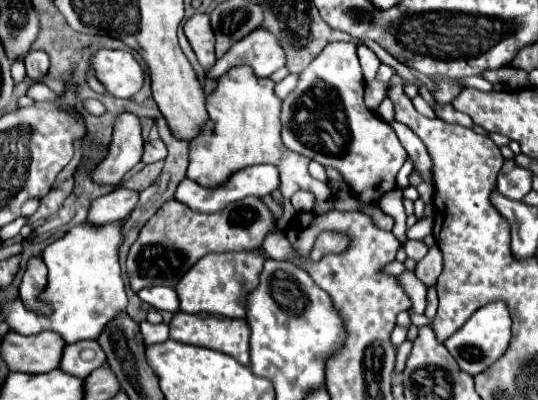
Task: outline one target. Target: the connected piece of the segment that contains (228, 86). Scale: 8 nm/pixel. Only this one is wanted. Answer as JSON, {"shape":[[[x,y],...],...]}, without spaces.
{"shape":[[[248,65],[232,67],[218,79],[218,85],[212,93],[206,95],[206,111],[208,121],[200,127],[198,137],[194,137],[190,145],[190,165],[188,177],[194,177],[200,185],[216,187],[226,181],[234,171],[256,165],[256,163],[270,163],[280,171],[280,193],[283,196],[283,214],[278,218],[277,225],[281,229],[287,228],[295,219],[295,210],[290,199],[292,193],[298,189],[306,189],[314,193],[316,205],[312,213],[328,213],[334,207],[334,199],[326,183],[316,181],[308,173],[310,159],[294,153],[284,147],[280,139],[280,111],[282,99],[274,93],[274,81],[256,77]]]}

